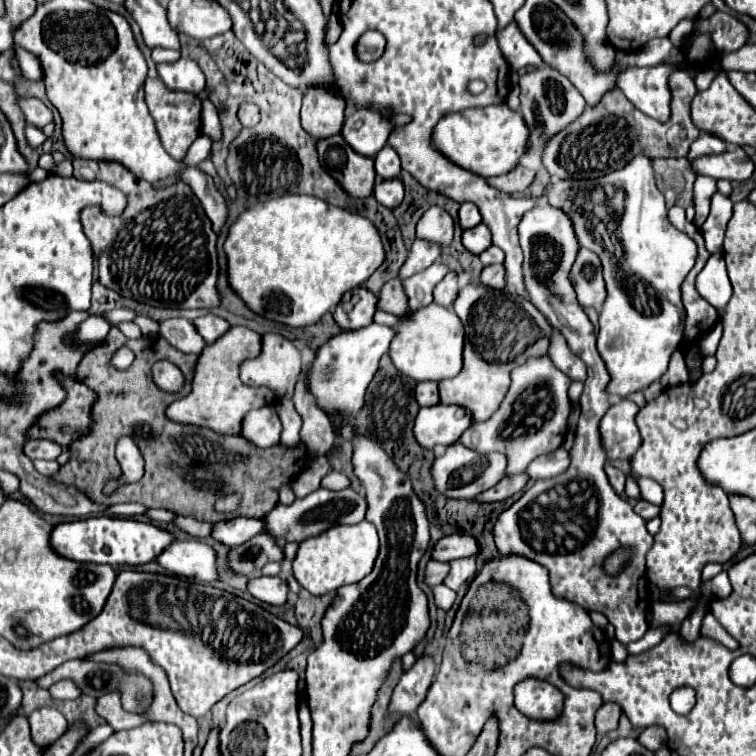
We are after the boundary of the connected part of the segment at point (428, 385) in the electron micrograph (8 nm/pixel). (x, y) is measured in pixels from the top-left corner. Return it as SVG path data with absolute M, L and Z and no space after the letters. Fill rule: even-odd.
M419 382L419 384L417 384L417 390L415 390L415 398L417 398L419 406L439 404L437 382Z

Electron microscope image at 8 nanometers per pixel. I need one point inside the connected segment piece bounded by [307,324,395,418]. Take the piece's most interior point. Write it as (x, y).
(343, 368)

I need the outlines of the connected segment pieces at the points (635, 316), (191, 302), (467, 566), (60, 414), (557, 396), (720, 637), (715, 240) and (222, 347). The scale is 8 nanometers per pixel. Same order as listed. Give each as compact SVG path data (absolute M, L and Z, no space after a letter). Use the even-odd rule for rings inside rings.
M641 152L629 162L629 166L611 172L599 180L585 180L579 184L557 182L549 188L547 202L551 206L567 210L567 214L573 218L579 244L593 250L603 262L607 300L599 314L597 350L611 374L611 382L607 386L609 394L625 398L631 392L647 388L651 382L665 374L671 354L681 344L681 284L693 268L697 256L695 242L673 228L667 220L663 194L655 186L651 158ZM607 184L613 188L601 188ZM609 190L615 194L619 192L615 204L609 198ZM621 268L629 274L619 274Z
M73 158L73 176L79 180L109 182L117 186L129 200L121 218L109 218L99 208L81 210L81 224L93 246L93 252L99 256L99 282L105 288L115 290L123 298L161 308L217 308L221 304L217 290L217 234L213 232L201 202L185 182L169 186L169 190L153 190L149 182L129 174L129 170L117 166L117 162L85 162L83 158Z
M463 558L463 560L457 560L457 562L451 562L451 572L449 572L449 578L445 578L445 586L451 588L451 590L459 590L465 582L473 580L477 574L477 564L475 564L475 558Z
M65 378L65 386L65 402L57 410L49 410L49 414L43 414L37 420L37 426L29 430L29 438L47 438L61 444L63 448L69 448L77 438L89 434L93 426L91 410L97 394L77 380L69 382Z
M549 356L529 358L529 362L511 372L511 380L513 382L503 406L489 420L469 426L469 430L465 430L461 436L461 442L481 454L507 454L507 474L517 474L523 472L537 456L553 452L557 446L561 446L567 434L567 418L571 412L571 400L567 396L571 380L553 366Z
M711 612L705 616L705 622L703 622L703 626L701 626L701 636L707 636L707 638L717 640L717 642L721 642L723 646L727 646L729 650L737 650L737 648L739 648L739 642L725 632L725 628L717 622L717 618L715 618Z
M719 192L711 198L710 214L702 226L705 246L710 254L722 250L727 224L733 214L733 203Z
M233 326L227 334L223 334L217 342L209 344L201 352L197 368L195 368L193 390L191 390L189 396L185 396L185 398L181 398L181 400L177 400L169 406L169 410L167 410L169 418L173 418L173 422L181 422L181 424L211 428L211 430L217 430L219 434L241 434L241 422L243 422L243 418L249 410L271 406L271 404L277 402L277 394L273 390L269 390L269 388L251 388L251 386L245 386L239 380L239 366L249 358L257 358L259 352L261 352L261 336L253 330L249 330L247 326Z

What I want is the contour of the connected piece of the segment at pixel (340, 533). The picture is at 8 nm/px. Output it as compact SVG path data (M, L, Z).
M361 522L357 526L333 526L325 530L325 534L317 538L307 538L305 542L299 544L297 556L293 560L293 572L297 582L307 592L323 596L327 592L335 592L345 584L363 580L373 570L377 554L379 538L371 522Z

